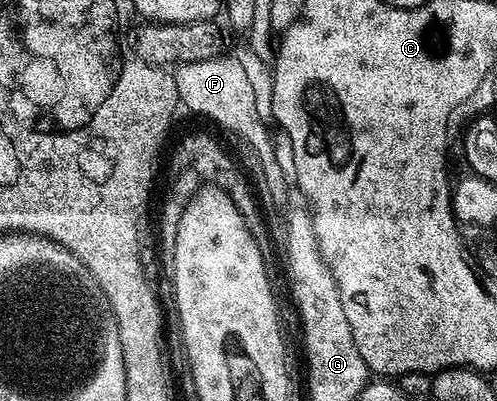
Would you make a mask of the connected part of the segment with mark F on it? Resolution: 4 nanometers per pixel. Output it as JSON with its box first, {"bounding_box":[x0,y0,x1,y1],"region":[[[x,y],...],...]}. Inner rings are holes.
{"bounding_box":[173,54,287,196],"region":[[[230,54],[208,59],[205,62],[187,62],[176,65],[173,80],[177,84],[177,99],[185,103],[197,116],[206,116],[214,120],[221,128],[226,128],[233,136],[238,136],[261,163],[261,172],[265,175],[265,184],[275,196],[287,192],[283,180],[283,170],[276,161],[274,137],[265,129],[265,120],[257,109],[257,92],[249,72]]]}

